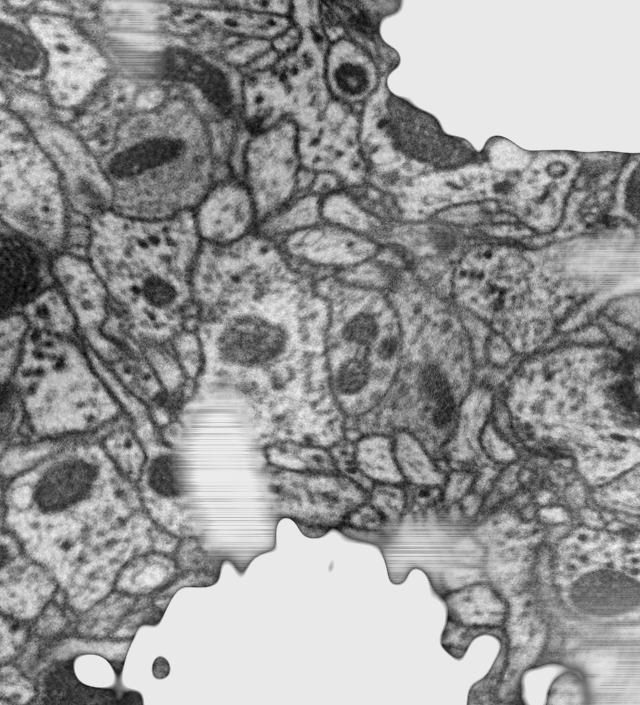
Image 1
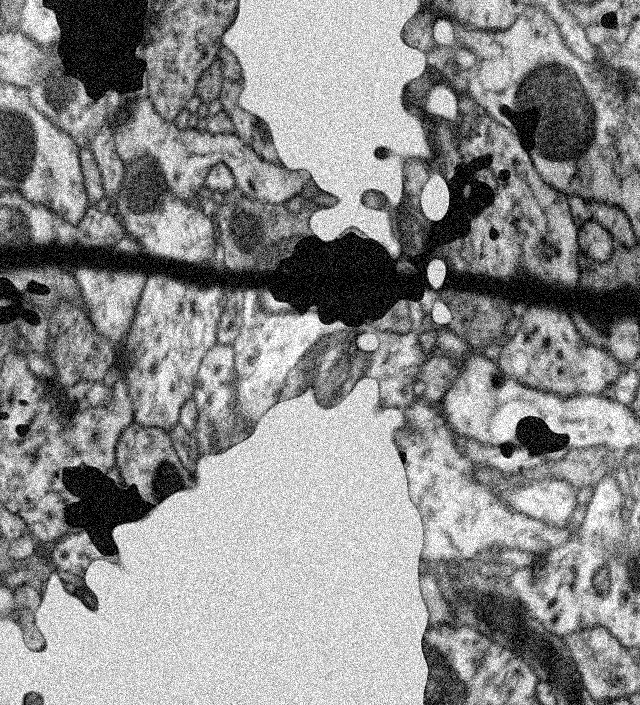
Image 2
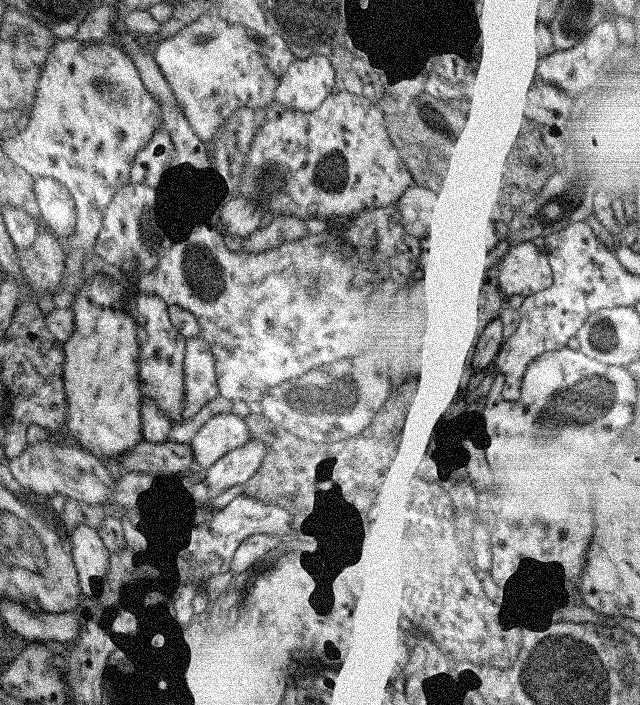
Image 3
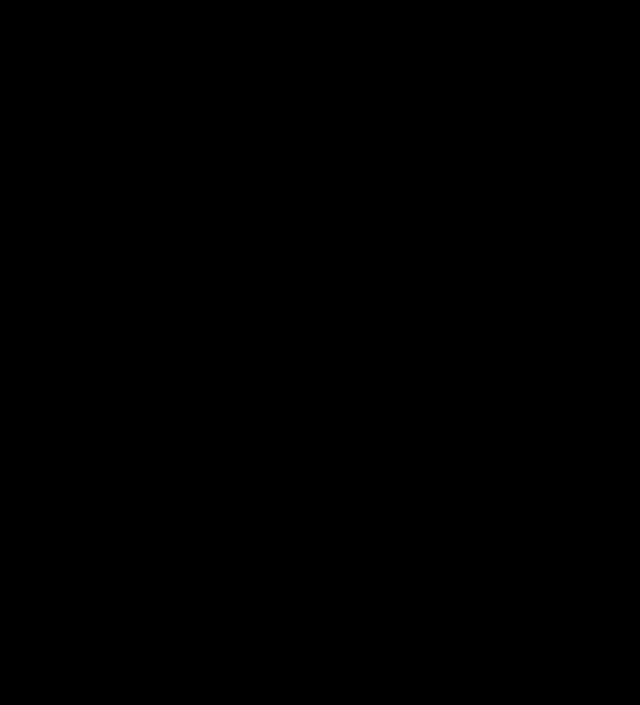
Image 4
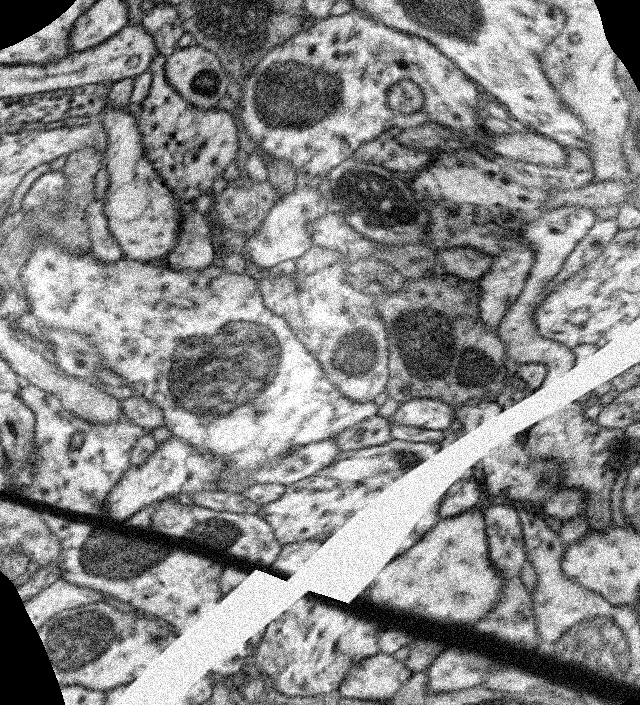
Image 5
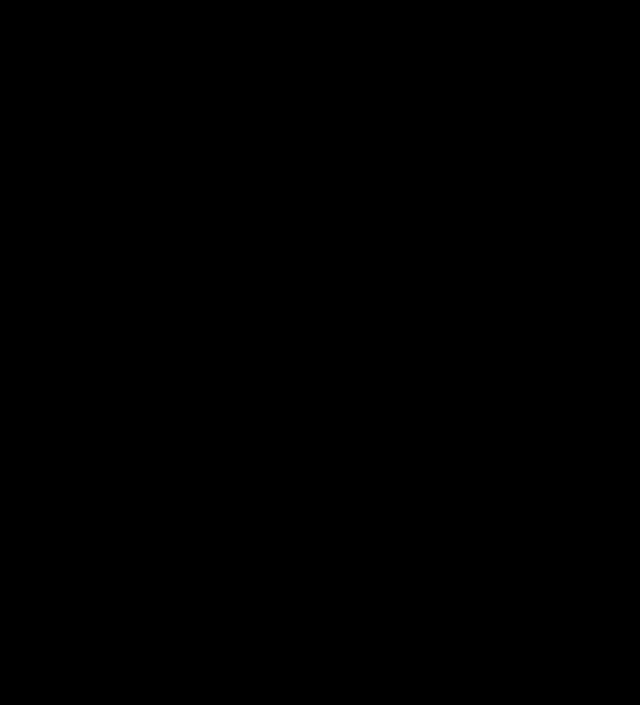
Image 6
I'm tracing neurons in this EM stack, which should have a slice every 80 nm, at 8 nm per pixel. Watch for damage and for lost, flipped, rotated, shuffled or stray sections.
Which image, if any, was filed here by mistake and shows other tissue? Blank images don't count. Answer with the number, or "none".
none

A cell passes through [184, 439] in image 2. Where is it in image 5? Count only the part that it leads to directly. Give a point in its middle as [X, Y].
[234, 502]

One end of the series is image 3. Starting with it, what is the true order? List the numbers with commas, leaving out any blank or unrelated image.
3, 1, 5, 2

